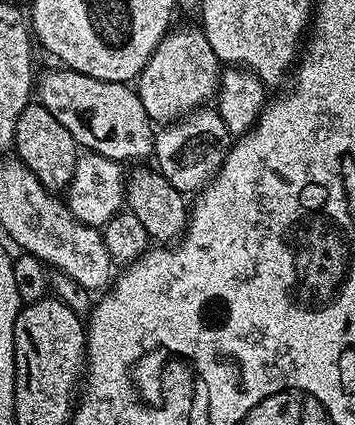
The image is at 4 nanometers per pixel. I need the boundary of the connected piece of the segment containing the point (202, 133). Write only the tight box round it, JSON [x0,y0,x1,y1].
[153,106,233,193]

